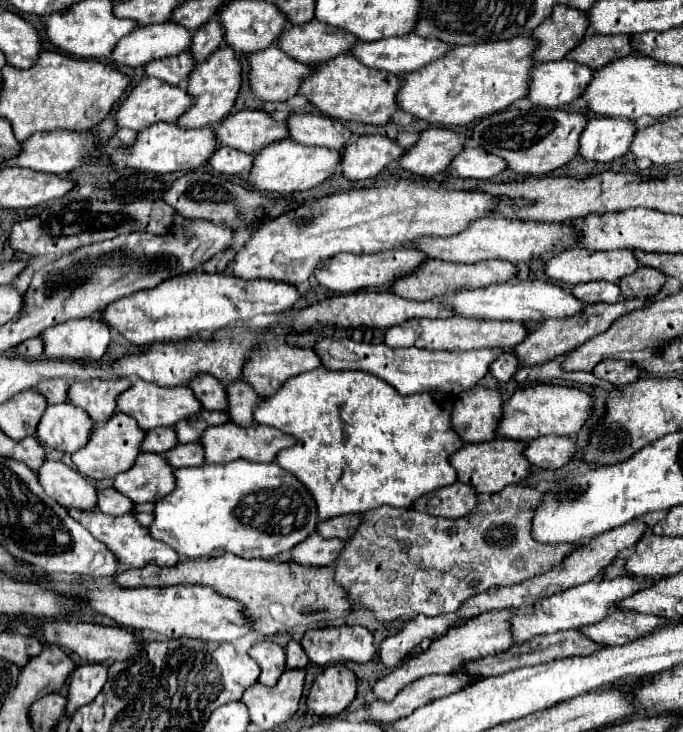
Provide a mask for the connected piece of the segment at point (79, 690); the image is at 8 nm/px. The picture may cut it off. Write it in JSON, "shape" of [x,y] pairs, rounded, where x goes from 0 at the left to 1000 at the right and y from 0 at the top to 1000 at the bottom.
{"shape":[[[141,907],[114,910],[102,923],[97,978],[102,978],[117,964],[135,959],[135,954],[141,954],[141,948],[149,943],[155,926],[158,926],[158,910],[141,910]]]}

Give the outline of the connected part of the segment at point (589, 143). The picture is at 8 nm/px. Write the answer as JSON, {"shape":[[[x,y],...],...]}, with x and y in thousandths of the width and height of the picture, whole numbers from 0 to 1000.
{"shape":[[[864,161],[846,191],[846,210],[858,219],[893,221],[919,208],[931,175],[917,161]]]}

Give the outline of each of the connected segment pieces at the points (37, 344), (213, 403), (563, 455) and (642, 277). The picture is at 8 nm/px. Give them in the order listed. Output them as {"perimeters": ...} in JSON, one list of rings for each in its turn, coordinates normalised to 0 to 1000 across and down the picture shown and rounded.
{"perimeters":[[[[47,462],[47,464],[35,467],[35,470],[29,470],[23,475],[23,484],[35,486],[35,489],[64,489],[61,486],[61,464],[59,462]]],[[[293,511],[287,522],[275,525],[278,533],[293,544],[296,557],[302,560],[331,560],[331,536],[325,533],[325,522],[316,522],[307,511]]],[[[791,596],[773,604],[767,623],[776,634],[791,639],[820,639],[840,620],[840,604],[823,596]]],[[[937,363],[928,374],[914,377],[908,383],[911,407],[943,407],[943,402],[960,402],[960,396],[969,396],[975,385],[975,377],[966,374],[966,369]]]]}

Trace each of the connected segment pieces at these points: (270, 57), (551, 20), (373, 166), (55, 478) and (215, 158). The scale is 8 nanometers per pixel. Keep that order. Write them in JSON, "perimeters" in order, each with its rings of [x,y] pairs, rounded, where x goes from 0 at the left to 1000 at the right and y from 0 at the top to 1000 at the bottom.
{"perimeters":[[[[392,63],[392,68],[381,68],[378,74],[366,74],[363,77],[366,85],[366,98],[363,98],[363,115],[366,115],[366,126],[387,137],[387,139],[416,139],[422,134],[428,134],[436,123],[439,107],[454,101],[451,87],[439,87],[433,82],[428,82],[425,77],[419,77],[407,63]]],[[[811,8],[808,19],[779,41],[785,55],[785,68],[779,71],[782,85],[823,82],[858,46],[861,30],[858,19],[837,14],[832,8]]],[[[527,186],[501,205],[501,238],[510,246],[553,240],[571,221],[586,216],[592,202],[565,186]]],[[[67,628],[53,645],[59,664],[94,694],[129,697],[141,691],[141,667],[111,642],[85,628]]],[[[319,199],[313,205],[313,210],[307,213],[305,224],[325,238],[354,238],[366,230],[369,224],[369,210],[357,210],[348,208],[343,202],[331,202],[331,199]]]]}

